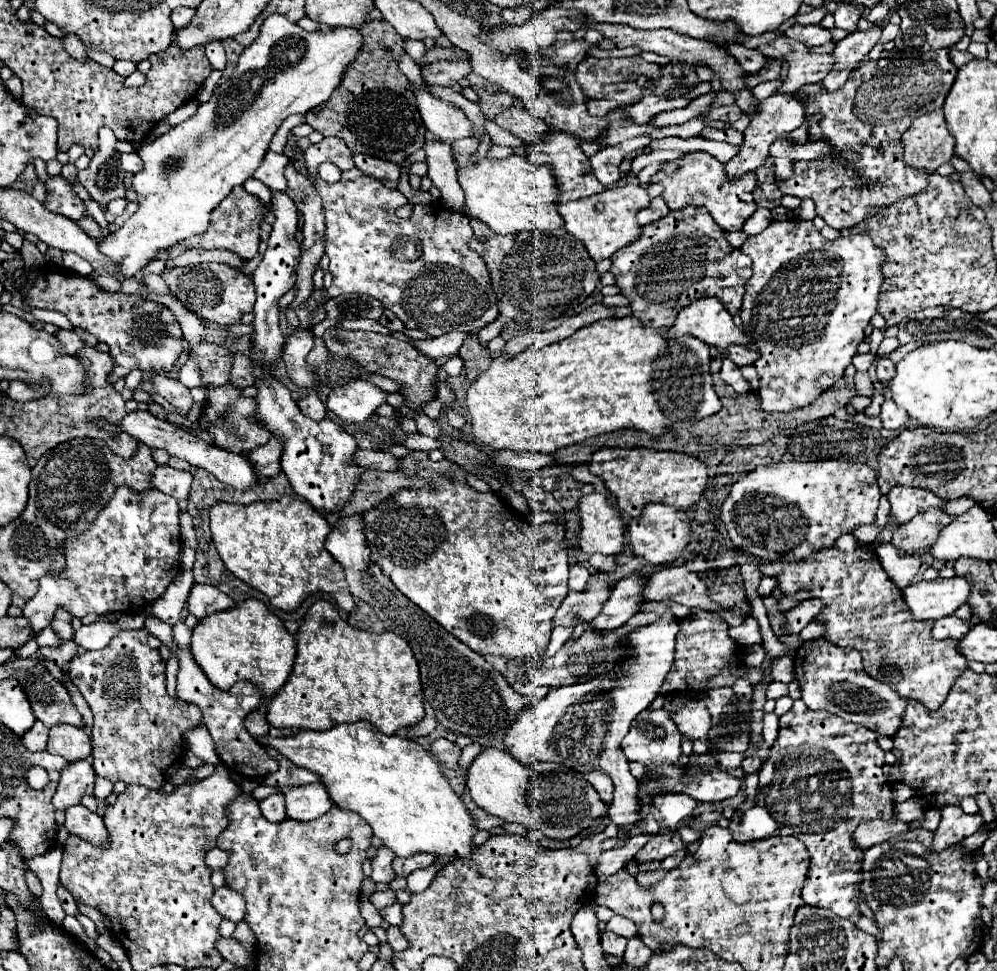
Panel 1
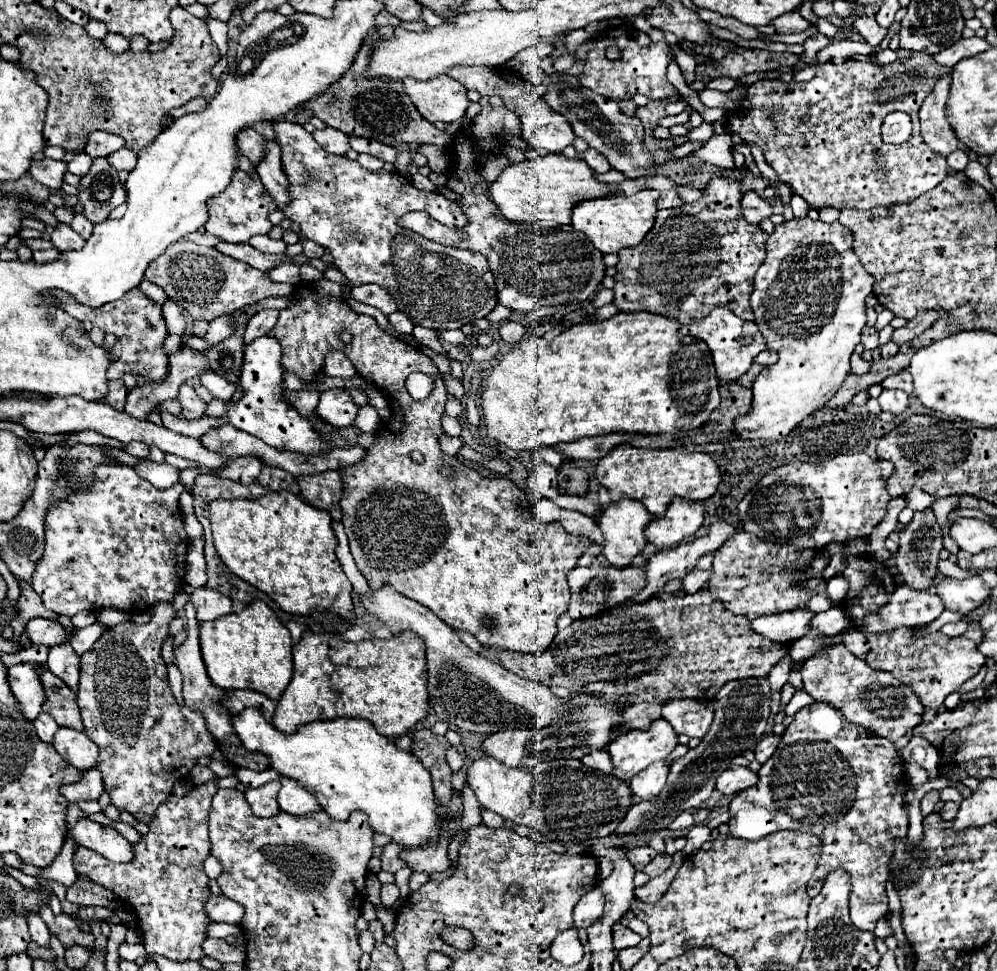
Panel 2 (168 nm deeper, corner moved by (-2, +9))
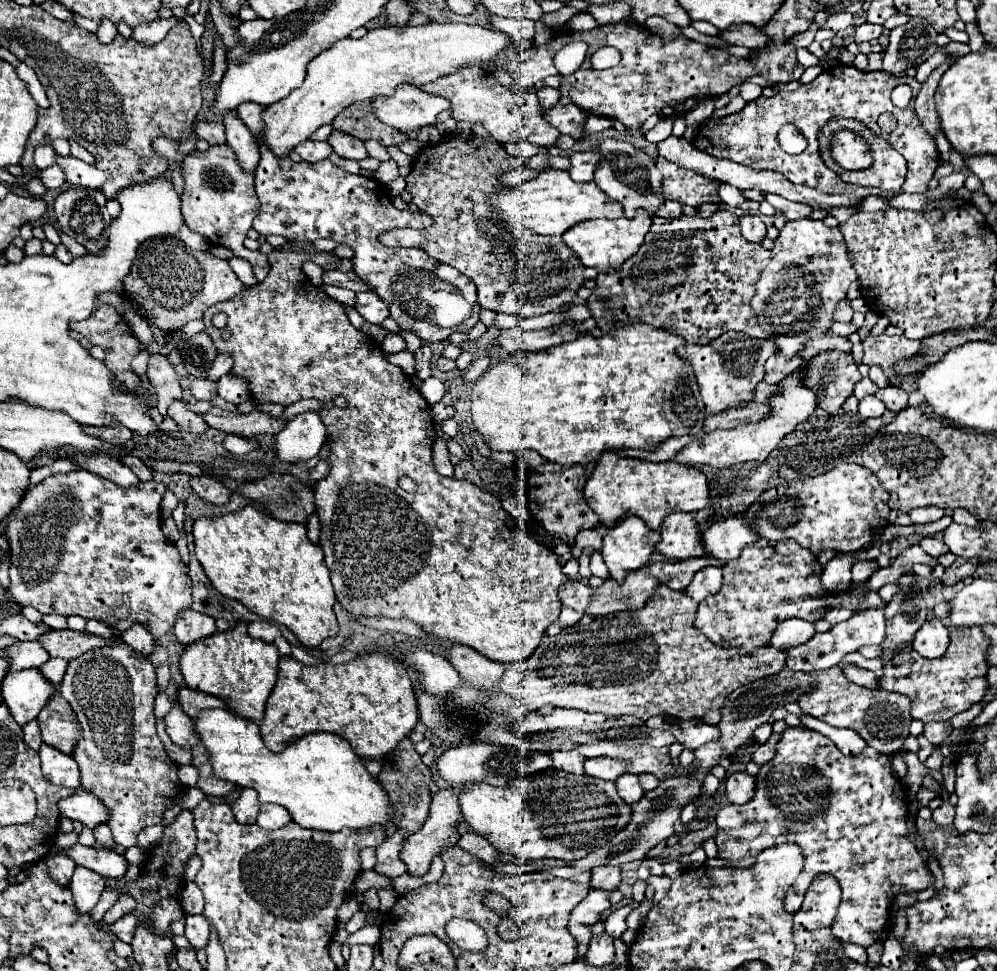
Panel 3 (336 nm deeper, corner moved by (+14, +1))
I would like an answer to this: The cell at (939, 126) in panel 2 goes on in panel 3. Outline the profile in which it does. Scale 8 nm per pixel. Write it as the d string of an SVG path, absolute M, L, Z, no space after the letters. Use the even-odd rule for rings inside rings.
M952 53L946 63L942 63L938 69L934 69L934 71L930 73L930 77L926 79L926 83L922 85L918 97L916 97L916 113L918 113L920 121L922 121L922 127L924 127L932 137L936 137L936 129L940 127L940 125L938 125L938 115L936 115L936 105L934 105L934 93L936 93L936 87L938 87L942 75L944 75L946 69L952 65L952 61L956 61L956 57L958 57L958 53Z

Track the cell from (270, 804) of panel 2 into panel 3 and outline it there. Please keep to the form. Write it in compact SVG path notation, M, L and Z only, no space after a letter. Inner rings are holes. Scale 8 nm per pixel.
M242 789L242 795L236 801L232 801L230 807L240 823L256 823L260 801L254 789Z

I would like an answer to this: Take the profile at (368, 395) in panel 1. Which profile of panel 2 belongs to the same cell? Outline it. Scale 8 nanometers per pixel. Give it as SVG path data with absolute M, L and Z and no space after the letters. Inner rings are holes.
M328 389L320 395L316 413L334 427L348 427L358 415L358 405L354 403L348 389Z

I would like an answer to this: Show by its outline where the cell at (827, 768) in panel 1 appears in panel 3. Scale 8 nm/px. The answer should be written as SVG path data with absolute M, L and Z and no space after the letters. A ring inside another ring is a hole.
M790 727L776 743L776 757L770 763L764 763L756 775L756 797L746 805L726 805L718 811L718 833L714 841L718 845L718 857L728 861L756 857L760 851L780 843L796 843L804 849L804 871L794 881L792 893L786 893L784 909L796 913L810 883L820 873L828 873L842 889L842 903L830 925L832 935L846 943L870 947L872 943L886 939L890 927L890 897L924 891L934 883L926 859L918 853L914 841L908 839L908 801L910 795L902 781L892 773L888 755L882 755L872 747L866 747L858 755L844 755L828 737L810 729Z

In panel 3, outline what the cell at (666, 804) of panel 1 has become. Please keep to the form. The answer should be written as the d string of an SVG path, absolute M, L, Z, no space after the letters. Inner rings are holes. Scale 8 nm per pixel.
M624 773L624 775L620 775L620 777L616 779L616 789L618 789L618 795L620 795L628 805L640 801L642 795L644 795L644 791L642 791L642 787L640 787L640 783L638 783L638 775L630 775L630 773Z

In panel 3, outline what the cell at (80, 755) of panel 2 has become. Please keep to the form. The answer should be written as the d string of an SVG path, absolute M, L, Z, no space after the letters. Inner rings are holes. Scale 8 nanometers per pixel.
M42 745L38 753L42 759L42 773L50 783L68 789L80 787L80 771L74 757L68 757L50 745Z

